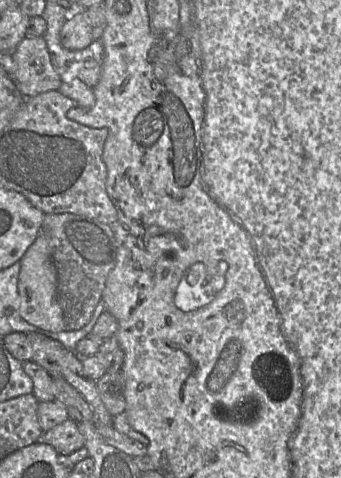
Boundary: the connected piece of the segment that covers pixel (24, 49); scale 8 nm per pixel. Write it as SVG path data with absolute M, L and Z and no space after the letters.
M43 36L25 37L12 52L13 73L16 87L24 97L34 97L41 93L58 90L62 80L54 70L50 53Z

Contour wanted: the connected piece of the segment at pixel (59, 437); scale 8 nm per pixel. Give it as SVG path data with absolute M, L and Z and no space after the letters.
M71 418L44 432L38 441L51 445L60 455L71 454L85 445L77 422Z

